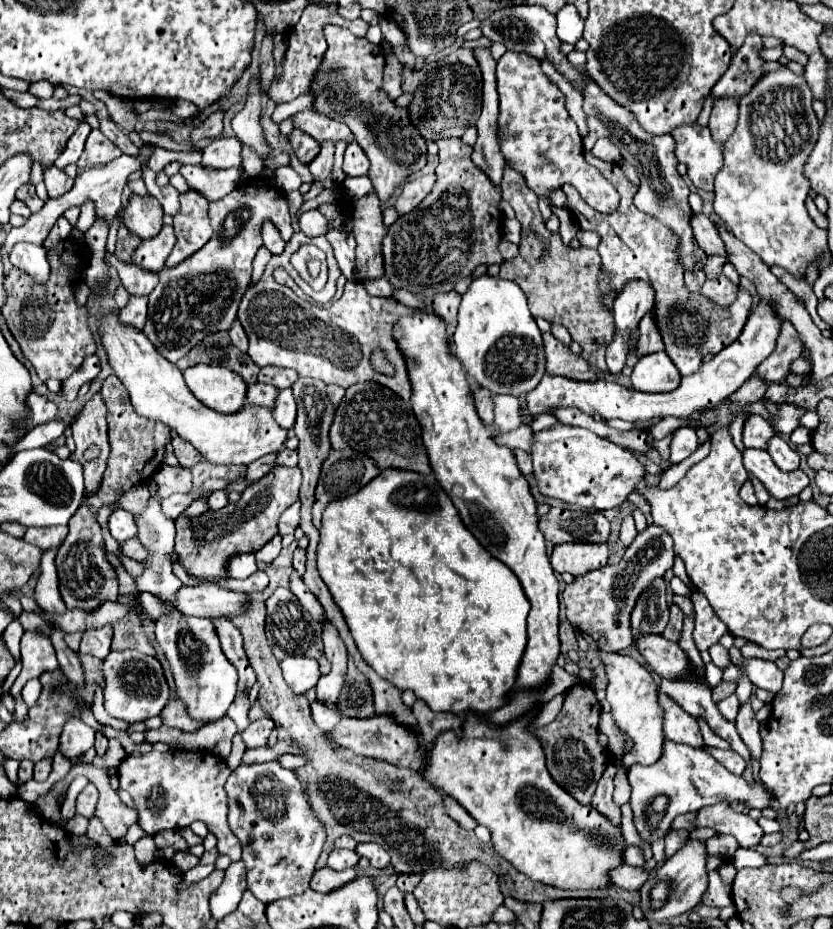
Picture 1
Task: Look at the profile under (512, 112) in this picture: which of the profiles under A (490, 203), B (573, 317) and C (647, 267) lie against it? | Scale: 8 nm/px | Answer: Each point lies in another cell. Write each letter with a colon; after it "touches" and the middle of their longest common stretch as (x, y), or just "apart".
A: apart
B: touches (524, 179)
C: touches (605, 178)

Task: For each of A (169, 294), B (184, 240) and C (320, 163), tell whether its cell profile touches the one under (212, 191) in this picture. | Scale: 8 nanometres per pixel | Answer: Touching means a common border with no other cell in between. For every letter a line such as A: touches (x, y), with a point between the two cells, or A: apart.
A: touches (226, 194)
B: touches (199, 195)
C: apart

